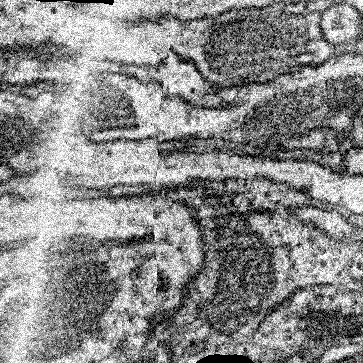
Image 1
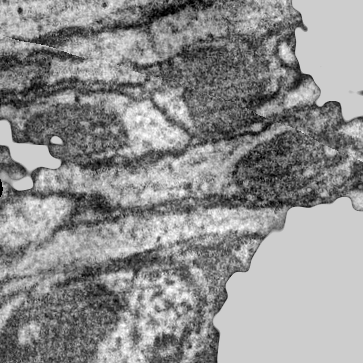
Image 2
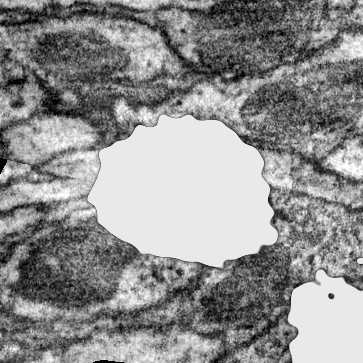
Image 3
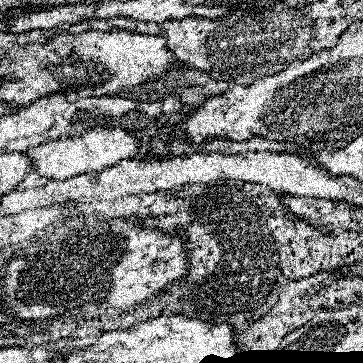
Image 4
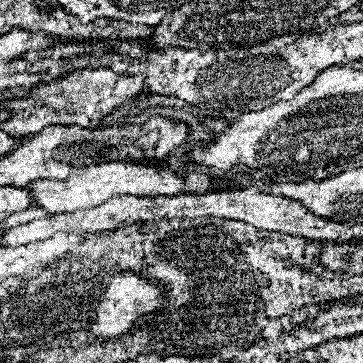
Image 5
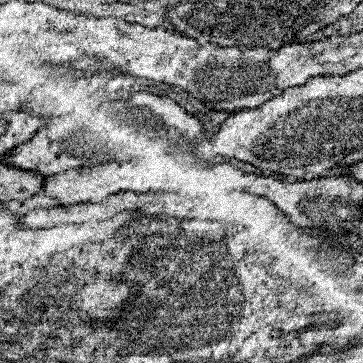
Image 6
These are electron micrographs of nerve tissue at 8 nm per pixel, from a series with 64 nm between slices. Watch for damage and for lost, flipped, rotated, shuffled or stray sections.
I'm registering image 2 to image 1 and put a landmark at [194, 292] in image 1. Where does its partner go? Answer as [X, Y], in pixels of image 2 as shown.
[202, 347]

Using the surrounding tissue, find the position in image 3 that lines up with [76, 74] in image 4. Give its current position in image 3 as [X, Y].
[63, 58]

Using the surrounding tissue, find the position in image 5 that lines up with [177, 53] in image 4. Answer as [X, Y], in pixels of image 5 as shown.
[164, 89]

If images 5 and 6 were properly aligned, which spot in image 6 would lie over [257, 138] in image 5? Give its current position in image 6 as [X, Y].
[245, 135]

